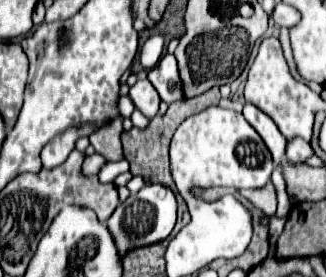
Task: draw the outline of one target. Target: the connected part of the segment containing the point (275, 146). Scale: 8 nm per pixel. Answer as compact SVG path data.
M245 104L243 116L245 116L245 120L259 132L259 136L263 138L263 142L265 142L267 148L271 150L273 160L275 160L275 166L281 168L283 158L285 158L287 140L283 138L283 134L281 134L279 128L275 126L275 122L273 122L267 114L263 114L259 108L251 106L251 104Z

